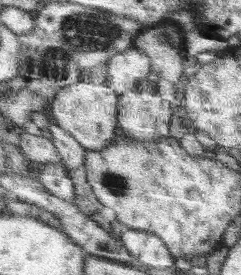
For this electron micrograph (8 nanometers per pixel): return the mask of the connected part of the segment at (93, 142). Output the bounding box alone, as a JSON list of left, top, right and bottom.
[52,65,122,153]

